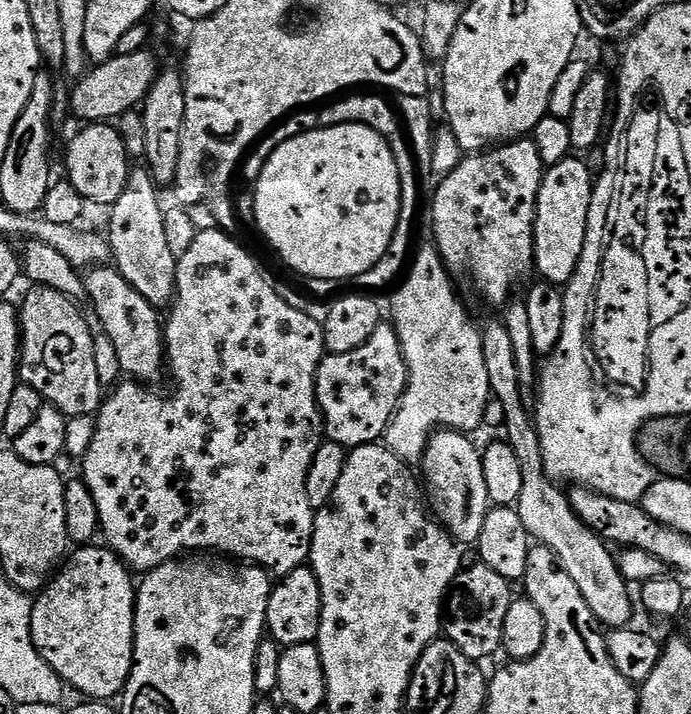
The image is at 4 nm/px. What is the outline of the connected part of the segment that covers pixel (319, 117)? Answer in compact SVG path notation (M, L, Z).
M360 86L345 91L343 94L327 96L324 100L319 101L318 106L305 106L291 113L283 122L277 123L250 152L250 160L252 156L253 165L259 166L270 158L270 154L274 154L274 150L278 150L278 146L282 146L282 142L295 136L301 136L304 132L313 132L319 128L333 128L339 124L364 124L368 128L373 128L378 134L382 134L384 141L392 147L392 153L400 171L400 217L398 226L394 230L394 238L390 242L386 254L373 268L366 270L366 274L362 274L358 278L358 284L361 284L364 287L361 289L364 290L384 288L392 279L395 281L405 271L410 260L410 253L414 248L412 239L416 236L416 216L422 215L423 212L425 215L426 212L426 192L424 196L424 188L420 185L419 166L421 167L421 165L418 163L412 142L408 139L407 131L393 101L391 104L387 98L389 99L387 95L381 94L379 91L365 90Z

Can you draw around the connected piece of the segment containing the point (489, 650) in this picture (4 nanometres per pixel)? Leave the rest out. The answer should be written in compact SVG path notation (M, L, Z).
M479 562L473 564L473 568L465 567L461 570L452 583L446 597L446 611L442 616L442 632L451 644L458 646L458 650L466 654L466 658L484 662L487 656L501 651L504 642L502 626L506 626L506 610L510 610L514 593L512 593L513 585L506 578L502 578L502 574L494 574L494 570L490 570L485 564Z

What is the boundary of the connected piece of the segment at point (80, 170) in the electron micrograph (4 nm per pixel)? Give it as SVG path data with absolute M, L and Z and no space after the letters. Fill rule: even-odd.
M92 122L68 144L68 172L66 178L74 185L85 201L111 206L128 184L128 148L124 140L108 122Z

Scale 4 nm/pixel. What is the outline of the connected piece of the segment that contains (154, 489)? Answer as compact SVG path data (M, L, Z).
M224 230L196 232L193 237L179 253L176 262L176 299L163 325L166 368L170 376L176 379L176 392L159 396L156 390L149 390L139 382L115 385L113 392L116 393L113 396L111 393L101 403L95 417L94 442L90 442L90 450L86 450L82 458L82 479L90 494L94 494L94 506L98 506L100 515L100 532L108 539L105 540L107 547L137 573L147 574L168 560L185 554L200 554L205 548L208 551L205 553L223 554L240 562L258 564L268 569L269 573L282 577L296 568L305 567L312 554L316 512L310 506L310 498L306 498L306 474L310 470L310 462L314 462L314 454L318 454L325 439L324 418L316 401L316 371L326 355L324 326L314 322L314 318L306 318L302 310L294 310L294 306L282 302L277 285L272 285L260 273L255 258L238 241L231 240Z

